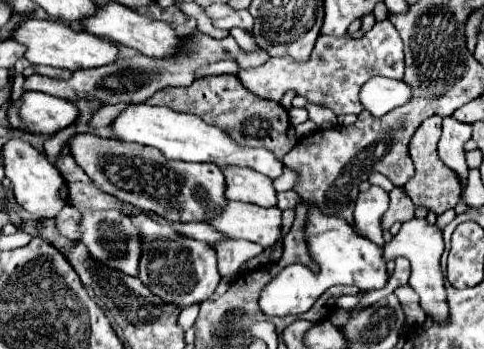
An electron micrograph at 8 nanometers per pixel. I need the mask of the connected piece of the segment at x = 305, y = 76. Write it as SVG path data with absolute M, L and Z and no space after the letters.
M389 20L377 22L363 38L355 40L351 36L319 36L311 58L307 62L297 62L293 58L269 58L265 66L239 70L237 78L241 84L259 98L267 98L279 103L287 90L295 90L313 104L321 104L339 114L359 114L363 108L357 100L361 86L373 76L395 76L403 78L403 42L399 32Z

